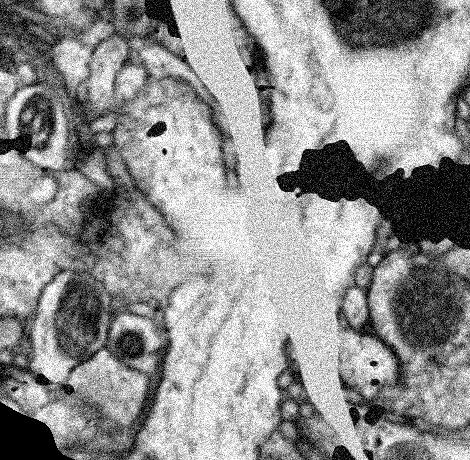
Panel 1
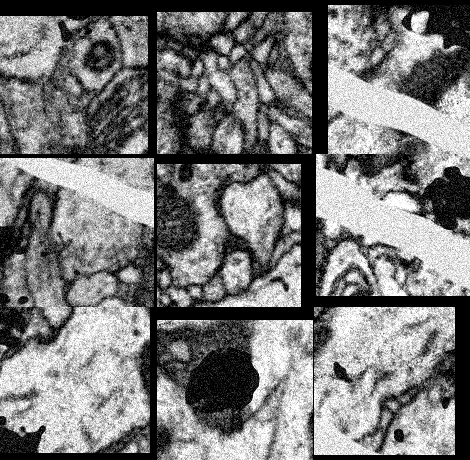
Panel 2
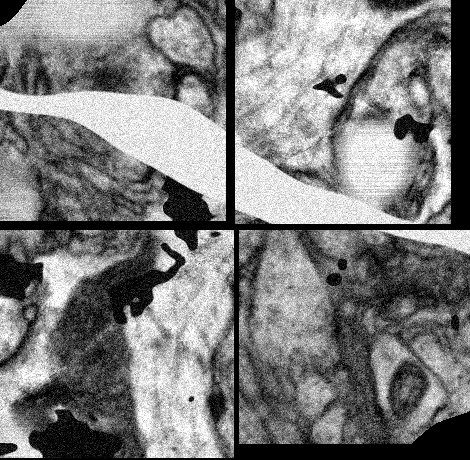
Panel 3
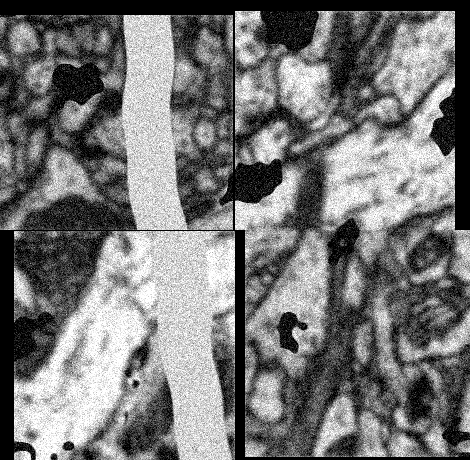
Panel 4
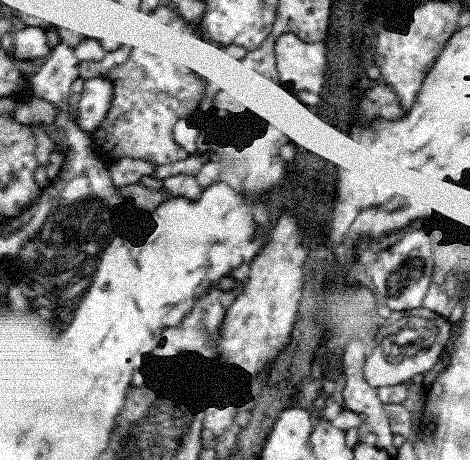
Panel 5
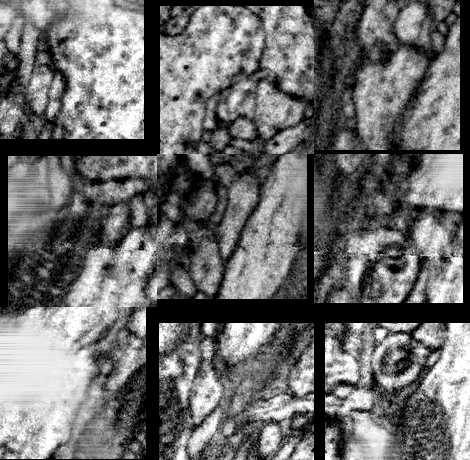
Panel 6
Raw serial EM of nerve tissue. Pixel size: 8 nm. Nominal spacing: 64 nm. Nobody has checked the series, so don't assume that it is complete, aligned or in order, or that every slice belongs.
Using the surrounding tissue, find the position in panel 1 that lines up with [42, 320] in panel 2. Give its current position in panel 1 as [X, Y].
[272, 450]

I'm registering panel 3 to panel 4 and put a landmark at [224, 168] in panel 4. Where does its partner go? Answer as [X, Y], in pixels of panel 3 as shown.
[140, 203]

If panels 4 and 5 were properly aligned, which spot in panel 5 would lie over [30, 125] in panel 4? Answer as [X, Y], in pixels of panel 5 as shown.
[51, 122]

